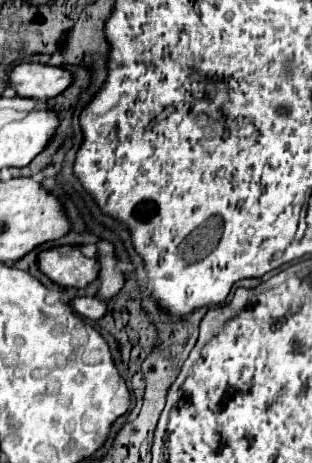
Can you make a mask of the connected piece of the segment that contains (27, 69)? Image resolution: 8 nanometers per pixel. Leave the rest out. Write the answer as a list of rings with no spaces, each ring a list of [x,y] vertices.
[[[24,62],[10,70],[8,80],[10,80],[10,86],[14,86],[14,90],[18,92],[18,96],[52,100],[74,82],[74,74],[60,66]]]

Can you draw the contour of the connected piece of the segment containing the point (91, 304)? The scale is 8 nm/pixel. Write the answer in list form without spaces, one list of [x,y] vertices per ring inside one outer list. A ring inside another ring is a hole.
[[[76,298],[72,300],[72,308],[88,320],[100,320],[106,314],[106,302],[98,298]]]

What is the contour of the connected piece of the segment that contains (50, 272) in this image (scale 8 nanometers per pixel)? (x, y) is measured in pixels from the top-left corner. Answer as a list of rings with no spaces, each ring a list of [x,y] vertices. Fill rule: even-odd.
[[[60,246],[40,252],[38,266],[52,282],[64,288],[86,288],[100,272],[98,258],[86,258],[76,246]]]

